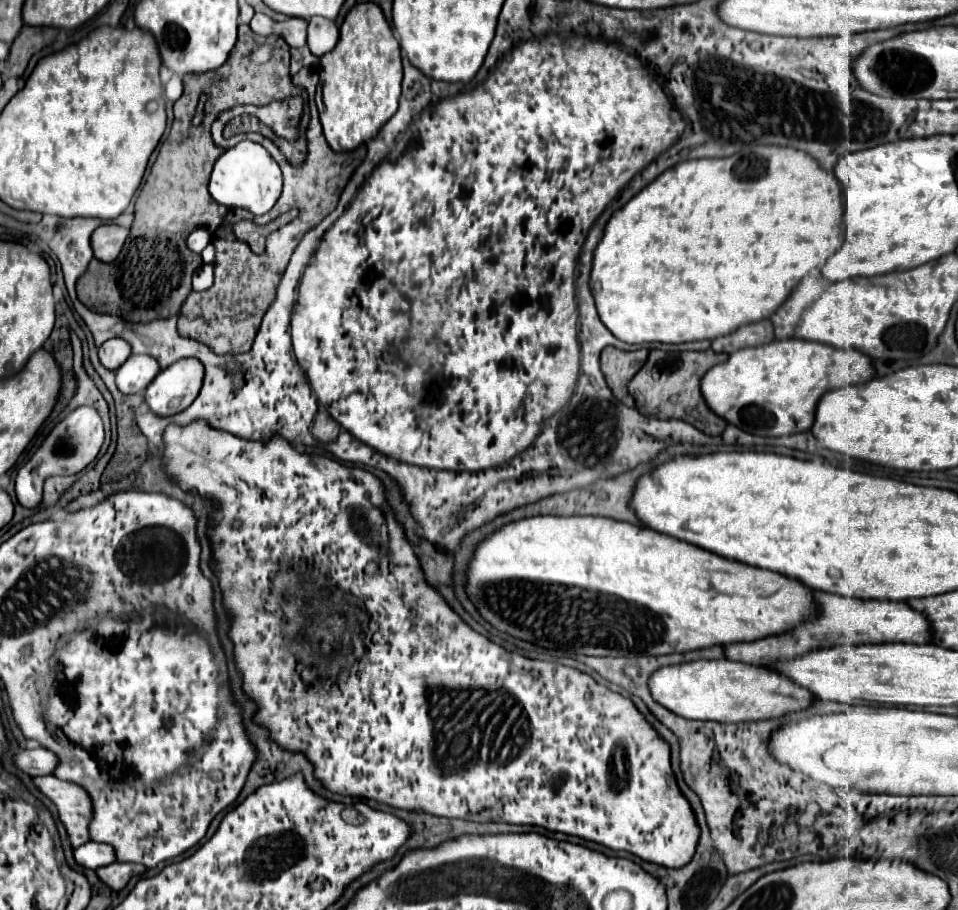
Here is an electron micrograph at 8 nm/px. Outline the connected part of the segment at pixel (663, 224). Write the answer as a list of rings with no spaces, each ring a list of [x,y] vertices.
[[[756,145],[724,159],[692,159],[664,171],[648,187],[636,193],[624,207],[612,213],[610,221],[606,223],[602,239],[594,249],[590,289],[602,323],[612,331],[612,335],[616,335],[624,343],[638,345],[654,341],[658,343],[688,343],[698,339],[712,341],[720,335],[730,335],[732,331],[736,331],[736,327],[742,327],[744,323],[768,319],[784,303],[784,299],[788,299],[788,295],[804,275],[824,265],[826,259],[840,249],[842,233],[844,223],[842,223],[840,181],[834,177],[834,173],[820,169],[820,165],[804,151],[774,145]]]

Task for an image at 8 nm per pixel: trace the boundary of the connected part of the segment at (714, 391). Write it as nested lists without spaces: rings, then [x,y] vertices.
[[[790,337],[734,351],[724,363],[706,371],[700,389],[708,407],[738,429],[752,435],[782,437],[812,427],[816,403],[826,391],[844,385],[860,385],[872,377],[872,359],[856,349],[846,351]]]

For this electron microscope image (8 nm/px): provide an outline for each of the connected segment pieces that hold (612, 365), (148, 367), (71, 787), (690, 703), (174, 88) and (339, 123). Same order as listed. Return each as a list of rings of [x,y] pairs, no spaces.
[[[606,347],[600,355],[600,365],[608,387],[612,389],[616,399],[620,399],[620,403],[628,407],[634,407],[634,399],[628,393],[626,385],[640,371],[646,359],[648,359],[648,349],[620,351],[616,347]]]
[[[130,355],[120,365],[120,369],[116,369],[116,387],[126,395],[130,393],[142,395],[148,383],[158,375],[158,371],[160,367],[156,359],[148,355]]]
[[[54,775],[34,777],[32,781],[34,781],[36,789],[56,805],[58,817],[60,817],[62,825],[66,827],[72,847],[76,849],[76,847],[84,845],[86,841],[90,841],[90,837],[88,837],[88,821],[90,821],[88,793],[70,781],[56,779]]]
[[[728,659],[718,661],[690,661],[680,665],[666,665],[656,669],[648,677],[650,695],[656,703],[666,707],[668,711],[698,721],[756,721],[756,719],[772,719],[782,717],[786,713],[804,709],[812,703],[812,695],[788,681],[782,675],[776,675],[770,669],[736,663]]]
[[[172,75],[172,79],[164,87],[164,99],[176,101],[180,95],[182,95],[182,79],[178,75]]]
[[[358,3],[354,9],[350,9],[340,27],[338,45],[330,53],[326,53],[320,61],[320,79],[322,79],[322,103],[324,103],[320,123],[328,145],[332,145],[332,151],[336,153],[354,151],[360,145],[372,141],[380,133],[380,127],[384,127],[384,123],[388,123],[388,119],[398,111],[400,83],[402,83],[400,45],[394,39],[392,29],[378,5]]]

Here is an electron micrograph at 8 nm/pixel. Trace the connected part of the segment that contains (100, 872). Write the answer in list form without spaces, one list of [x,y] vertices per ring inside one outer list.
[[[112,863],[112,865],[106,865],[106,867],[100,867],[96,869],[96,875],[108,885],[112,887],[114,891],[120,891],[122,887],[126,887],[126,883],[130,881],[132,875],[136,875],[138,867],[132,865],[132,863]]]

